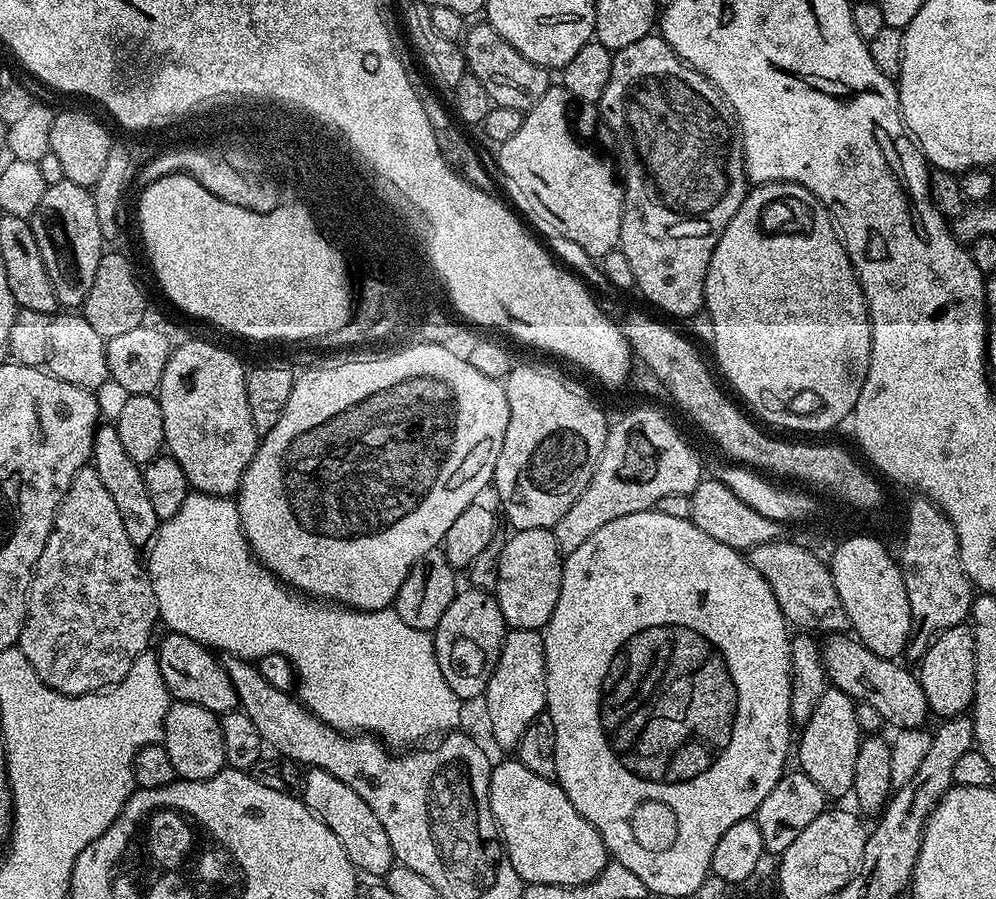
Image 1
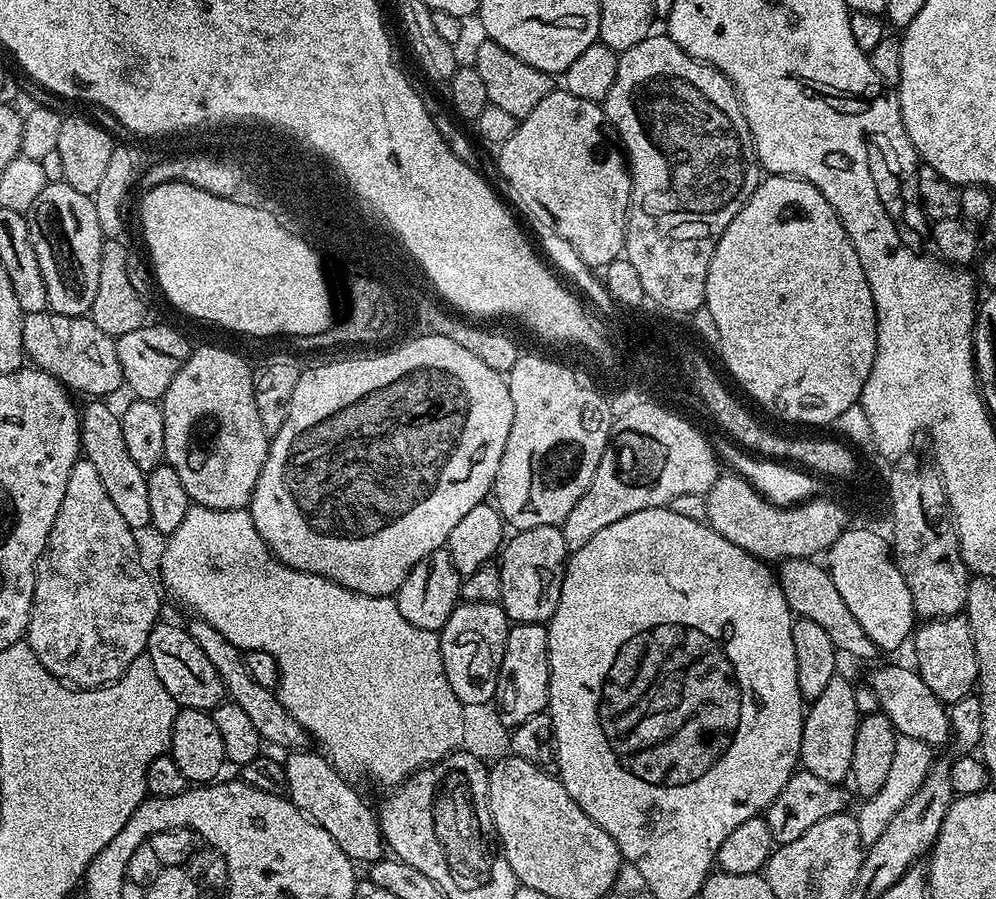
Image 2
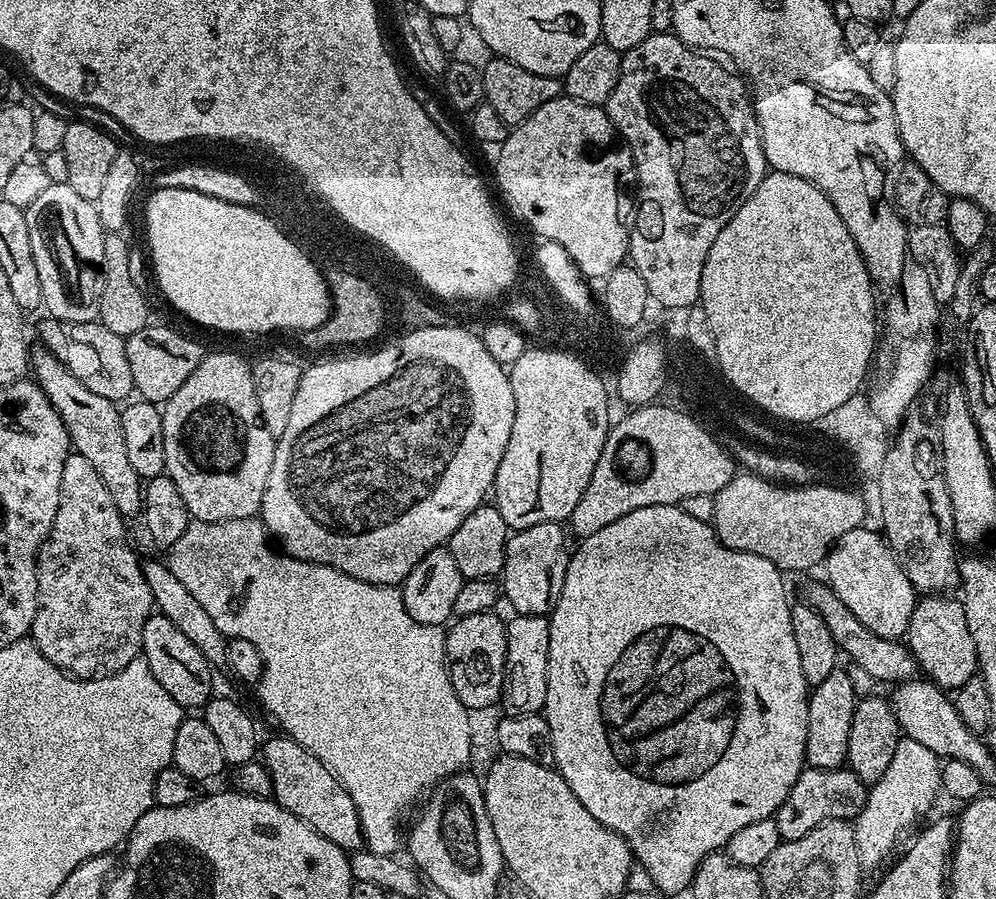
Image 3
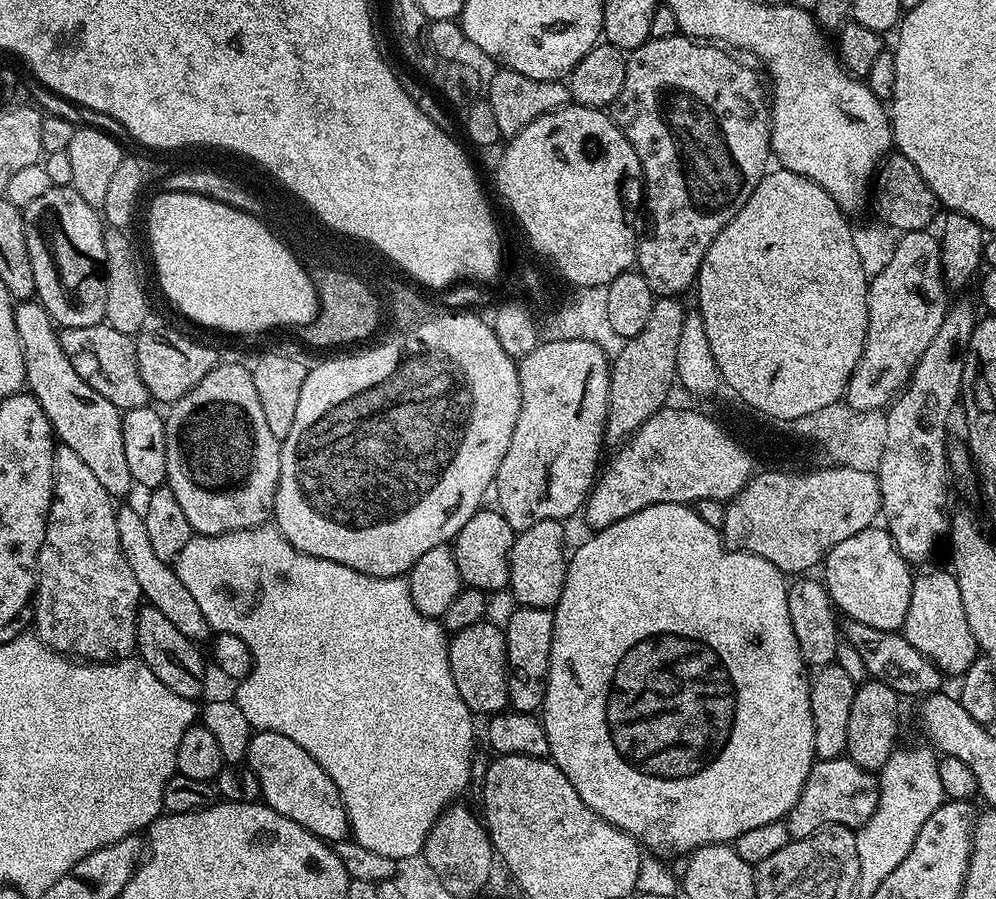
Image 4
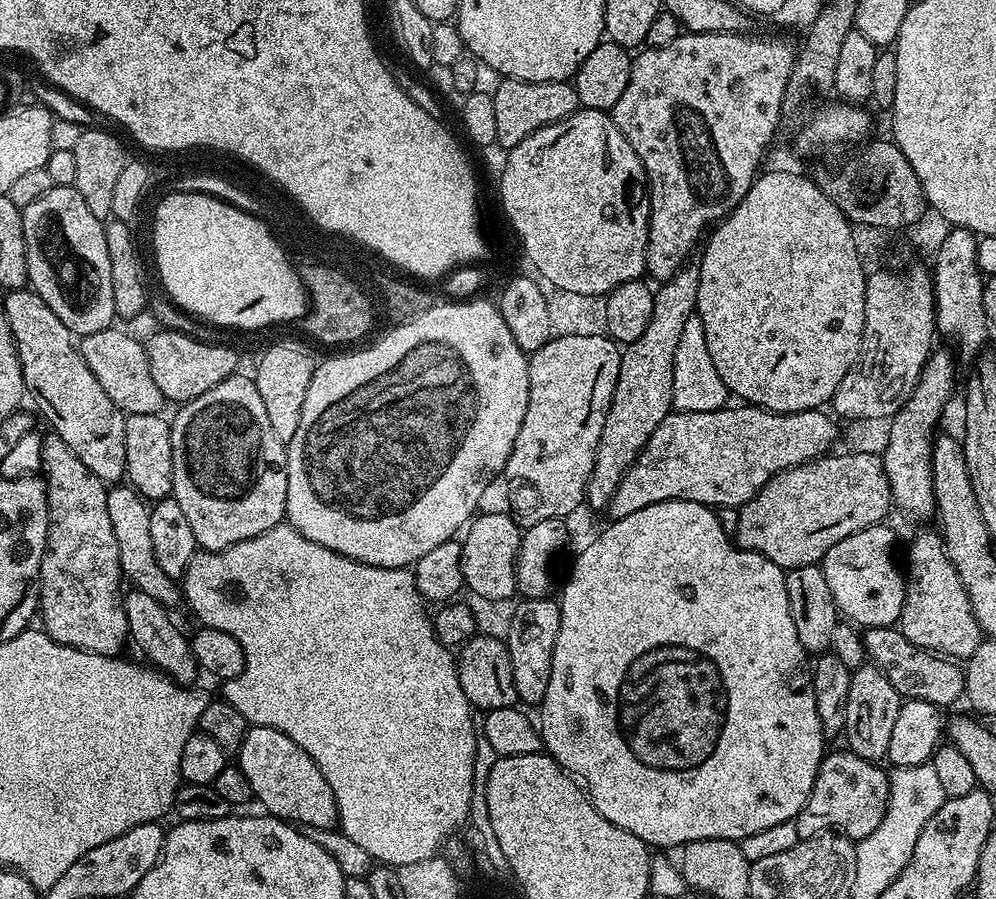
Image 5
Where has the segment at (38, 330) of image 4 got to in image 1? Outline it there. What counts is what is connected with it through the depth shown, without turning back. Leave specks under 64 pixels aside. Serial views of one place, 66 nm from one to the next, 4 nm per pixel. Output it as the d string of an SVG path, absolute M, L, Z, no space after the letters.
M104 422L97 427L90 464L95 468L98 478L102 478L110 498L114 498L114 506L122 517L122 527L126 529L126 538L130 538L130 542L137 546L151 545L162 522L158 514L154 514L150 494L146 494L144 469L134 462L134 458L130 458L130 454L126 454L122 441L118 438L115 423Z

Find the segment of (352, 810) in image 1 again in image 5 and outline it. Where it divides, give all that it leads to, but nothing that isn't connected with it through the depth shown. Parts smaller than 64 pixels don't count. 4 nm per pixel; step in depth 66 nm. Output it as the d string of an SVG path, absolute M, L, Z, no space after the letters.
M252 726L242 738L238 759L240 759L238 766L242 770L242 774L246 774L246 782L250 782L250 790L255 803L257 805L260 803L264 807L261 809L267 815L277 816L280 820L287 820L297 826L303 826L305 829L332 830L337 827L340 815L334 802L334 790L330 790L330 782L326 782L326 778L322 778L322 770L318 770L314 758L310 758L310 754L306 754L306 750L302 750L302 746L298 746L298 742L290 742L290 738L286 738L286 734L282 734L278 730L270 730L266 726Z

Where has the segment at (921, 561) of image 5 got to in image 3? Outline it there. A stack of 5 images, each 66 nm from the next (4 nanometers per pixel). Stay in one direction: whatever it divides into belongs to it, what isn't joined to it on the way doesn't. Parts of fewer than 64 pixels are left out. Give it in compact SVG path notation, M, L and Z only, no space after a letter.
M928 594L917 599L906 633L906 646L916 659L917 669L945 690L961 688L978 672L976 643L970 638L970 626L966 626L964 605L952 598L948 594Z

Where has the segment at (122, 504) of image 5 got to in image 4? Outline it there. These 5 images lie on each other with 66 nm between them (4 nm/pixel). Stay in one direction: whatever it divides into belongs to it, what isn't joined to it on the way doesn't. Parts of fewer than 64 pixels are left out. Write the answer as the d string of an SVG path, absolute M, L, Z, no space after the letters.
M117 507L116 521L118 522L118 542L122 546L122 554L126 554L126 562L130 562L130 571L134 573L134 579L138 581L140 595L151 607L162 610L166 622L172 623L186 638L197 642L207 641L210 636L210 629L206 622L206 614L198 602L190 595L190 590L178 578L175 567L169 561L158 558L154 546L150 542L150 534L146 534L144 517L139 511L132 508Z

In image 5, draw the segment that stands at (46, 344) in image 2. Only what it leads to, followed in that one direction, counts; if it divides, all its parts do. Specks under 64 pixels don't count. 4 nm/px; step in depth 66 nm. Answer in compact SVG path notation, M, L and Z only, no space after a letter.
M113 326L106 330L98 330L98 334L79 337L78 347L86 366L90 366L90 374L98 378L98 386L106 390L110 402L118 406L120 411L133 416L134 414L161 415L165 410L166 401L162 390L154 383L150 374L150 362L148 361L148 349L135 338L132 333L119 326Z

